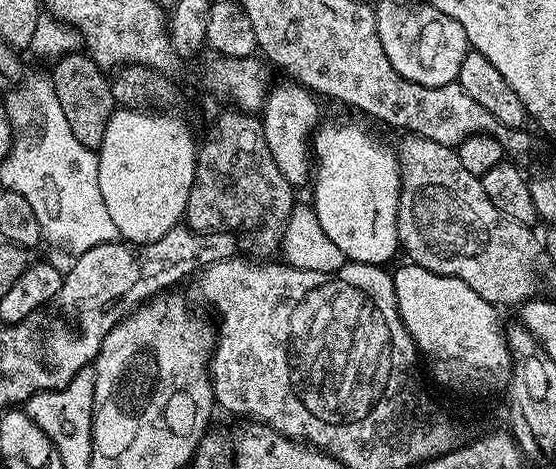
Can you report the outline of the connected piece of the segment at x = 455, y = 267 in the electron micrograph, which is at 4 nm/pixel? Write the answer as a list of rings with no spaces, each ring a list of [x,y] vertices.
[[[409,133],[401,136],[402,144],[397,144],[396,154],[398,157],[398,166],[402,169],[402,196],[400,197],[400,205],[398,206],[398,241],[403,252],[407,251],[409,258],[413,262],[420,264],[424,269],[428,269],[432,273],[440,273],[448,277],[456,277],[460,281],[464,281],[464,285],[468,285],[468,289],[476,289],[476,293],[480,293],[480,297],[484,297],[484,301],[495,305],[501,303],[514,303],[513,305],[521,305],[528,299],[533,299],[539,294],[538,287],[534,284],[534,266],[538,263],[538,255],[540,259],[540,243],[534,240],[534,235],[529,226],[524,223],[518,223],[514,219],[504,217],[496,209],[496,205],[492,205],[492,201],[488,201],[488,193],[484,193],[484,185],[481,178],[472,173],[468,173],[468,169],[464,169],[464,165],[460,165],[460,157],[457,150],[453,147],[445,147],[436,141],[428,141],[419,135],[411,135]]]

